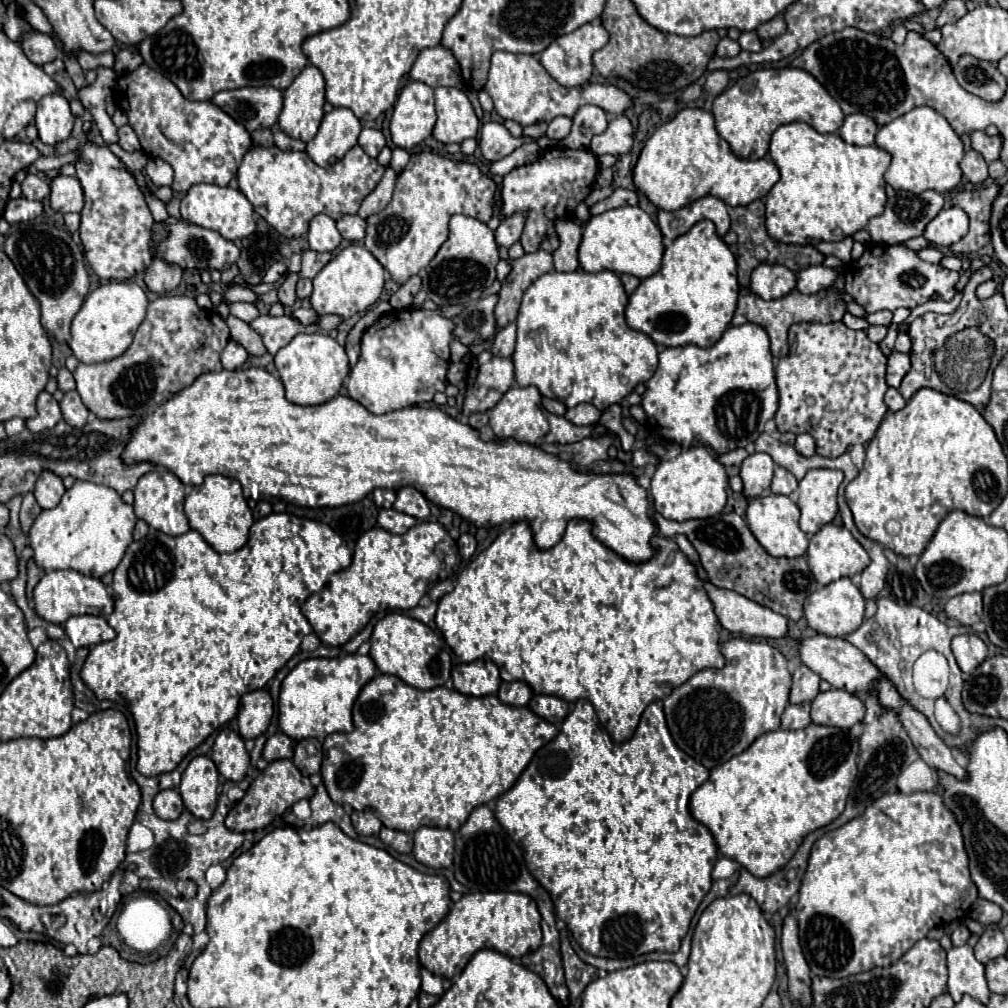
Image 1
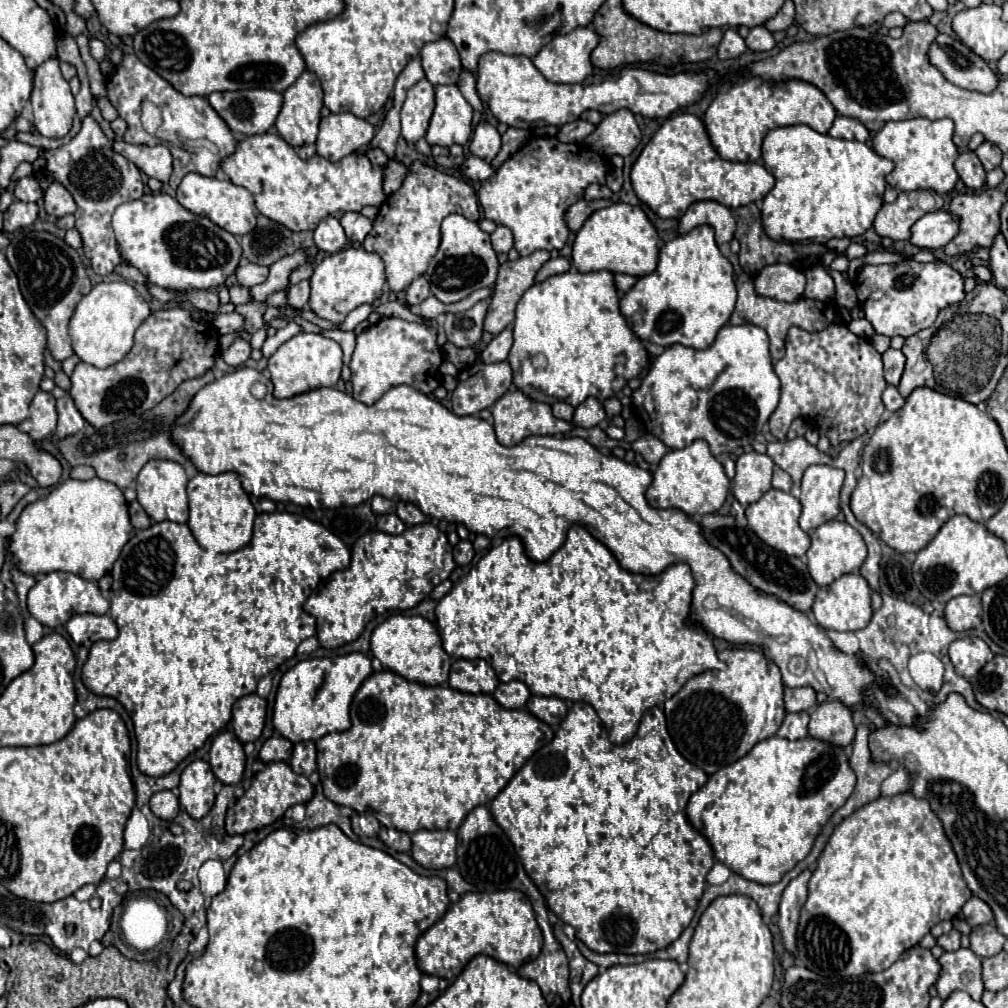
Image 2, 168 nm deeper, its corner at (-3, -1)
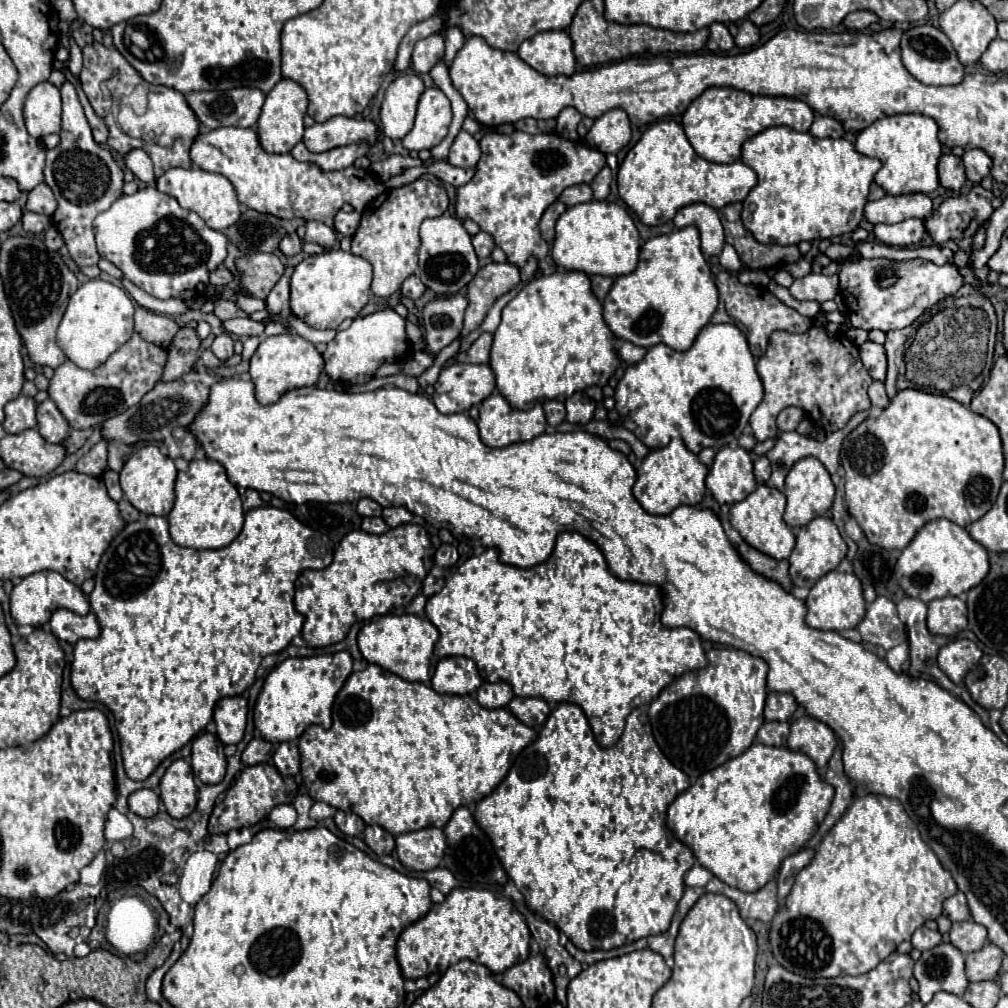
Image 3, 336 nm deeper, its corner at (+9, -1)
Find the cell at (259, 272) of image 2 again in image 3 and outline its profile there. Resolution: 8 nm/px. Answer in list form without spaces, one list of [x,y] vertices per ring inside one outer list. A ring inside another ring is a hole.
[[[218,266],[216,272],[210,274],[210,284],[214,286],[228,286],[234,280],[234,272],[230,272],[226,266]]]

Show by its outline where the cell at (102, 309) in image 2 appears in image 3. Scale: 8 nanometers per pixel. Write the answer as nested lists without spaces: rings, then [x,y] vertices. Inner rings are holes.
[[[100,278],[88,280],[76,290],[76,294],[70,296],[68,308],[62,316],[56,334],[58,346],[64,350],[68,360],[72,360],[78,368],[84,370],[98,368],[132,336],[134,332],[132,316],[134,316],[134,302],[122,288]]]

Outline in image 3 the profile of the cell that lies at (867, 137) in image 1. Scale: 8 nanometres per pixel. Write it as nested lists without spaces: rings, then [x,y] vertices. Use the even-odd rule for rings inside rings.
[[[818,116],[810,128],[810,134],[816,138],[842,138],[844,128],[830,116]]]

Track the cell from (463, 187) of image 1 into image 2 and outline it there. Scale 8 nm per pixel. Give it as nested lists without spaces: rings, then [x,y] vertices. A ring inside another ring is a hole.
[[[414,162],[402,188],[390,194],[378,208],[374,228],[362,242],[368,252],[376,252],[384,260],[386,280],[392,292],[406,290],[412,280],[426,272],[428,262],[434,258],[440,244],[440,222],[448,214],[462,214],[468,220],[478,222],[480,206],[474,188],[464,178]]]

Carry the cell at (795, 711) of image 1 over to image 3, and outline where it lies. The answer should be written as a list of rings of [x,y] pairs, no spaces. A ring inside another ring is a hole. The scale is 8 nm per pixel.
[[[764,722],[756,738],[768,746],[786,746],[790,734],[790,722]]]

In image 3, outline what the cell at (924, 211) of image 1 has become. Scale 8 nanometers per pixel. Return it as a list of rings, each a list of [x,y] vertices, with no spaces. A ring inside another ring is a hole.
[[[900,194],[884,196],[882,200],[868,202],[864,216],[870,224],[896,224],[908,218],[926,218],[932,212],[932,200],[926,194]]]

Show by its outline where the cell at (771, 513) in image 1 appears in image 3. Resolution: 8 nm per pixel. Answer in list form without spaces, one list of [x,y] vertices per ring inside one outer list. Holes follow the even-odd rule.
[[[762,484],[748,498],[744,498],[742,502],[732,506],[730,524],[756,550],[760,550],[760,552],[764,552],[764,554],[768,554],[772,558],[778,558],[778,560],[788,558],[790,552],[794,550],[796,538],[794,538],[792,528],[788,528],[786,522],[782,520],[784,508],[786,508],[786,496],[780,490]]]

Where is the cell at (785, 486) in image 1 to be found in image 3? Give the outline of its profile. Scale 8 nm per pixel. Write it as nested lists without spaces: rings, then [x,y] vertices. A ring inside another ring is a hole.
[[[764,456],[756,460],[756,464],[754,464],[754,474],[756,474],[758,484],[764,484],[764,482],[770,478],[770,462],[768,462]]]

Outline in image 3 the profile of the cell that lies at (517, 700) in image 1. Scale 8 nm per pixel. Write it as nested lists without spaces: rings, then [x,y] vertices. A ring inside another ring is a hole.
[[[484,682],[478,690],[478,702],[484,708],[506,708],[512,698],[514,692],[506,682]]]

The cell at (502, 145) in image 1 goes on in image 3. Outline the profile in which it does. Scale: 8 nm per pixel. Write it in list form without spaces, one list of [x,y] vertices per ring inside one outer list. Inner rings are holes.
[[[460,130],[460,134],[456,136],[450,154],[448,154],[448,162],[452,166],[460,166],[460,168],[470,168],[476,166],[480,160],[480,144],[478,140],[468,134],[466,130]]]

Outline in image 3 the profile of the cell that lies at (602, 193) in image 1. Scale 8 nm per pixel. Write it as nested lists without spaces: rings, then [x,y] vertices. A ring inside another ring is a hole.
[[[580,184],[580,186],[570,186],[568,190],[564,190],[560,194],[560,200],[566,204],[566,206],[576,206],[576,204],[582,204],[582,202],[590,202],[594,196],[592,196],[592,188],[588,184]]]

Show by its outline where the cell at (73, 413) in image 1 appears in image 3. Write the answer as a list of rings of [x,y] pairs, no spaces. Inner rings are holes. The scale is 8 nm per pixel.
[[[50,398],[44,400],[38,406],[36,418],[38,418],[38,432],[44,436],[46,442],[58,444],[64,440],[64,436],[68,432],[68,420],[60,414],[54,400],[50,400]]]

